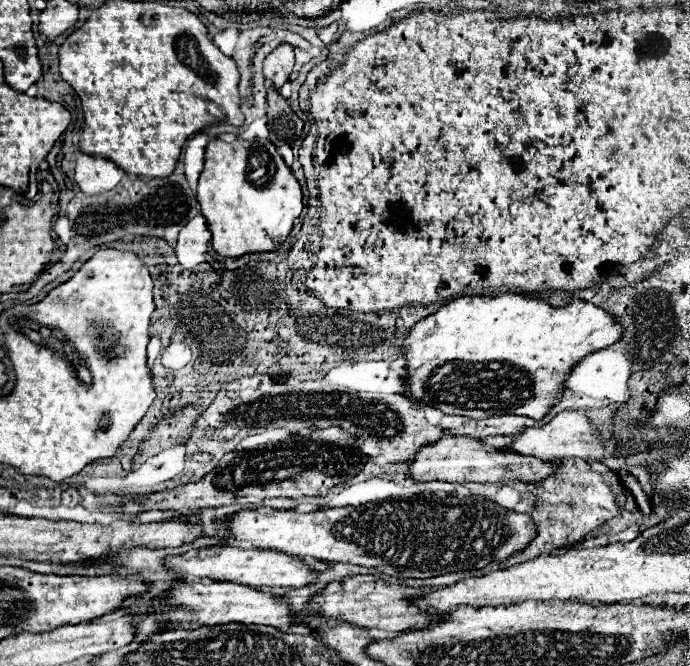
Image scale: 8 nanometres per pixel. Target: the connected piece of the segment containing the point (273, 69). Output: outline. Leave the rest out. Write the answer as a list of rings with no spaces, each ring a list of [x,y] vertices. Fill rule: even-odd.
[[[280,44],[264,60],[264,76],[276,88],[280,88],[288,80],[292,68],[294,68],[294,48],[290,44]]]

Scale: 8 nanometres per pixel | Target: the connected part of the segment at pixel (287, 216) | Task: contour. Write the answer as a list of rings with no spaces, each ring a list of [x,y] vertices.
[[[220,138],[210,140],[196,196],[212,232],[214,250],[232,258],[248,252],[278,250],[304,208],[302,188],[292,168],[268,138],[252,142],[234,140],[232,144]]]

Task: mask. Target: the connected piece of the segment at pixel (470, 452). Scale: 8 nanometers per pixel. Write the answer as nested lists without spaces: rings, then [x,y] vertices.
[[[442,436],[438,442],[426,444],[416,452],[416,458],[410,462],[408,474],[412,480],[418,482],[504,482],[504,480],[522,480],[522,482],[536,482],[546,478],[552,472],[552,464],[542,462],[534,456],[524,456],[512,450],[498,450],[492,446],[484,446],[482,442],[468,438],[468,436]]]

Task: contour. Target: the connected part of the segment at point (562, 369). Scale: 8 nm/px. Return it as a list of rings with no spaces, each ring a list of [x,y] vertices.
[[[502,294],[502,296],[496,296],[496,298],[480,298],[480,296],[462,296],[462,298],[456,298],[448,304],[444,304],[438,312],[422,318],[420,322],[416,322],[412,326],[412,330],[408,332],[408,336],[404,338],[404,344],[402,344],[402,352],[404,352],[404,358],[406,358],[406,370],[408,370],[408,376],[406,376],[406,386],[408,386],[408,398],[416,404],[424,402],[428,406],[436,406],[440,408],[444,414],[460,414],[460,416],[468,416],[468,418],[488,418],[488,416],[502,416],[502,414],[522,414],[522,416],[528,416],[528,418],[534,418],[534,420],[542,420],[544,414],[548,412],[548,408],[556,402],[556,392],[562,392],[564,386],[564,378],[568,376],[570,368],[580,360],[584,358],[586,354],[592,354],[596,350],[602,350],[610,344],[614,344],[616,340],[620,340],[620,334],[622,334],[622,328],[618,326],[616,320],[612,320],[612,316],[608,312],[604,312],[602,308],[590,304],[590,302],[584,302],[580,298],[572,298],[572,302],[568,302],[566,306],[562,308],[554,308],[550,306],[548,302],[544,300],[538,300],[538,298],[524,298],[520,294]]]

